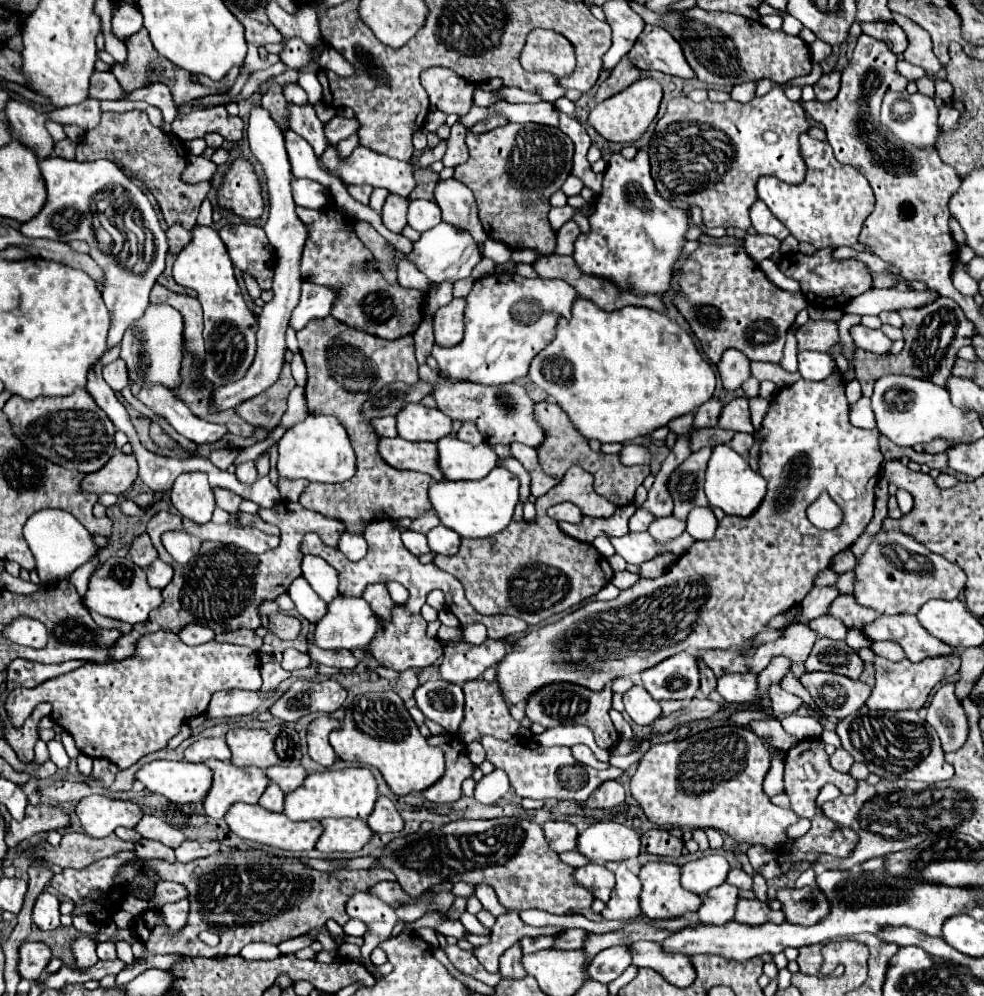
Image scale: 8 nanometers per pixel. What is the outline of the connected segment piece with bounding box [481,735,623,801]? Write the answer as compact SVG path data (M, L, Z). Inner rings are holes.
M489 735L481 737L481 745L487 753L487 761L493 763L493 767L497 769L503 769L507 775L509 775L509 781L511 781L511 787L515 789L515 793L519 797L529 797L529 799L575 799L575 801L585 801L603 781L607 779L619 779L623 775L623 769L617 769L617 767L611 767L611 769L605 769L605 771L599 771L599 769L593 769L593 767L587 767L587 765L579 765L569 747L565 747L563 751L559 751L557 747L541 747L537 745L537 741L533 741L531 737L511 737L507 741L501 741L501 739L493 739ZM569 765L579 765L581 769L585 769L585 777L583 777L583 783L581 787L571 787L569 779L563 777L563 771L565 767Z

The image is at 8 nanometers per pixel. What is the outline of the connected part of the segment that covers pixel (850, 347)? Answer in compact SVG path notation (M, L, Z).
M843 315L843 317L839 319L839 337L841 337L841 343L845 343L843 355L845 355L849 361L851 361L851 353L855 351L853 339L851 339L851 335L849 335L849 329L851 329L853 325L857 325L859 321L861 321L859 315Z

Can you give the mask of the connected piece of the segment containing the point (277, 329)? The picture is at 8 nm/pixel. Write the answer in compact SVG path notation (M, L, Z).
M253 103L251 115L249 115L249 147L251 153L257 157L257 161L263 167L265 179L267 179L267 195L269 195L269 219L265 223L265 233L269 243L275 249L277 261L275 261L275 275L273 275L273 293L275 297L263 305L263 311L257 315L259 321L259 331L257 331L257 355L253 365L249 367L247 375L233 383L233 385L225 385L219 387L213 393L213 409L233 409L237 407L241 401L251 399L259 393L263 393L267 387L271 387L281 373L281 365L285 361L285 329L289 325L289 317L291 311L295 309L297 301L299 301L299 291L301 291L301 249L309 237L309 231L305 229L305 223L299 221L297 213L295 213L295 201L291 195L291 165L289 165L289 157L285 151L285 143L283 143L283 133L281 129L277 129L277 123L273 121L273 117L269 117L267 109L261 109L259 105Z

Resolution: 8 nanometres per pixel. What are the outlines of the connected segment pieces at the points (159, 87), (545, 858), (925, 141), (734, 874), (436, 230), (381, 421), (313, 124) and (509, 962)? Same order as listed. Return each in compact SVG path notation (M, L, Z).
M153 83L153 85L141 87L137 91L127 93L127 97L123 97L123 101L131 101L131 107L135 107L135 101L159 107L161 113L163 113L163 125L161 125L161 129L167 131L167 133L171 131L171 123L175 121L175 115L177 115L177 105L175 105L175 101L173 101L167 85Z
M459 819L433 831L397 837L379 849L377 867L389 869L411 897L441 883L463 881L473 887L485 883L497 891L501 905L507 909L541 909L555 915L573 911L587 919L595 915L591 911L593 895L571 879L573 867L565 865L547 847L541 825L529 819Z
M887 93L881 105L881 123L895 137L919 149L935 145L941 131L937 117L939 113L933 99L921 93Z
M731 869L729 871L729 877L727 877L727 883L729 885L735 885L739 889L751 889L753 879L743 869Z
M441 221L433 229L425 231L419 237L419 241L413 243L411 253L401 253L393 245L389 245L389 249L393 253L393 265L395 267L399 265L401 259L407 259L433 283L465 279L465 277L471 275L473 267L481 261L481 251L479 251L479 245L473 243L473 237L469 237L469 233L465 233L465 229L453 229L453 225L449 225L445 221Z
M393 416L373 419L371 421L371 427L381 437L393 438L397 436L396 419Z
M311 103L305 105L289 105L289 129L301 135L305 141L311 143L311 147L327 147L327 139L323 135L323 123L315 115L315 109Z
M515 943L511 949L507 949L507 953L501 957L501 977L509 979L509 977L525 977L525 971L519 963L521 959L521 949L519 943Z

